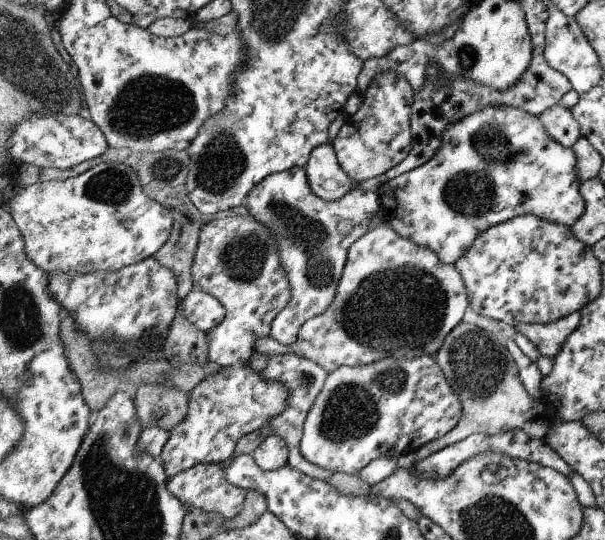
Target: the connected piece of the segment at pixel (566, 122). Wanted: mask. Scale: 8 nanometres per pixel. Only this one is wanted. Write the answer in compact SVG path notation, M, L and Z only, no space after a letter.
M561 103L547 108L538 118L545 127L549 138L565 147L573 147L582 137L581 127L571 109L565 108Z

